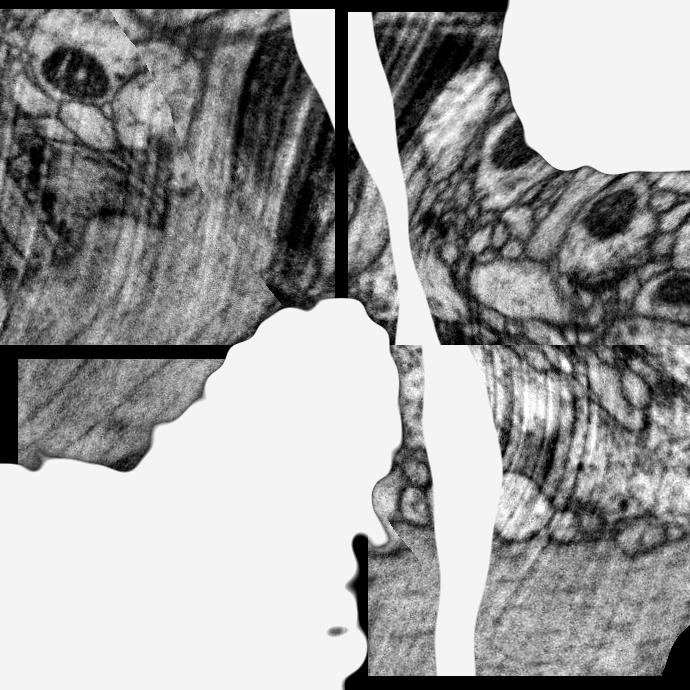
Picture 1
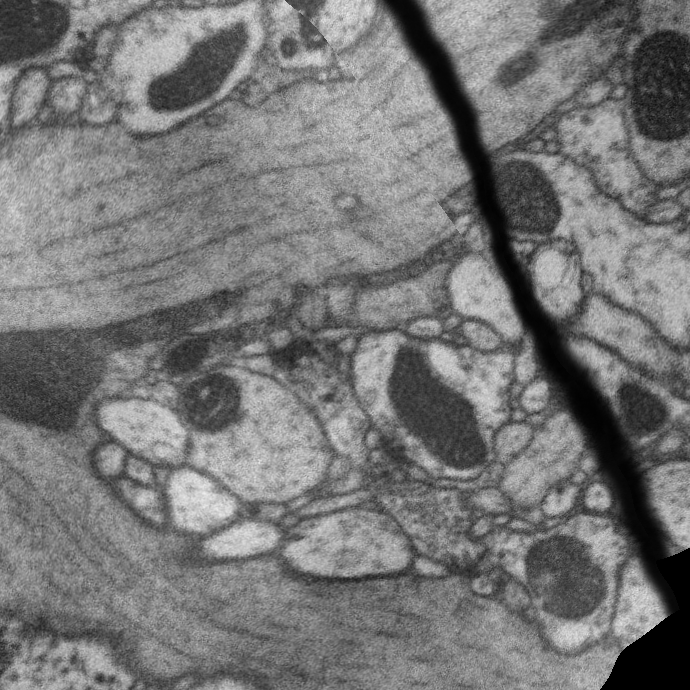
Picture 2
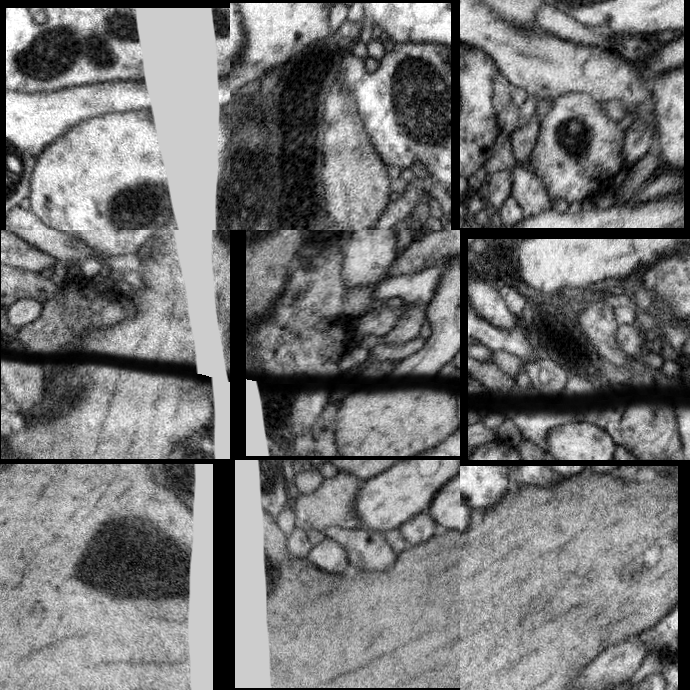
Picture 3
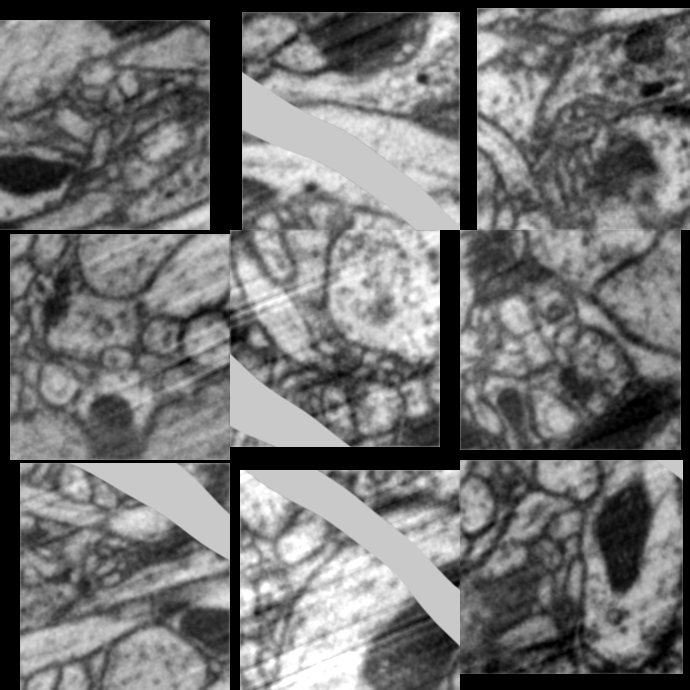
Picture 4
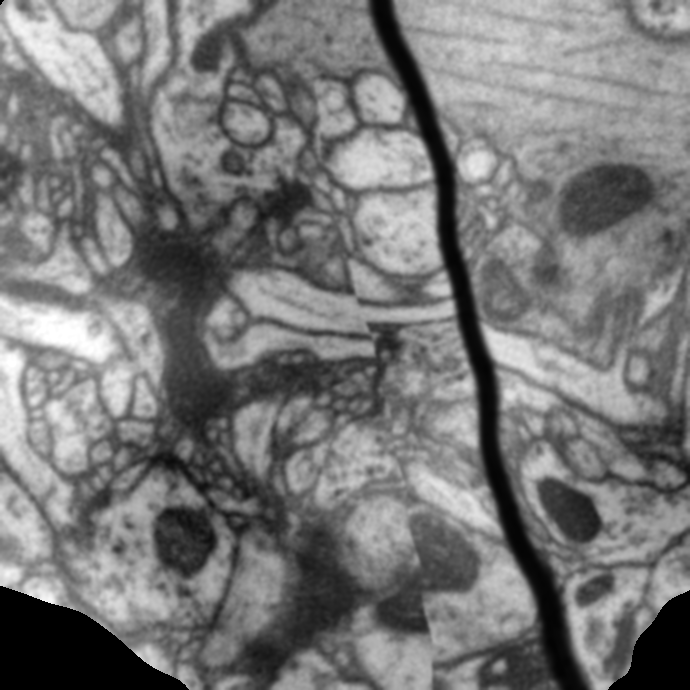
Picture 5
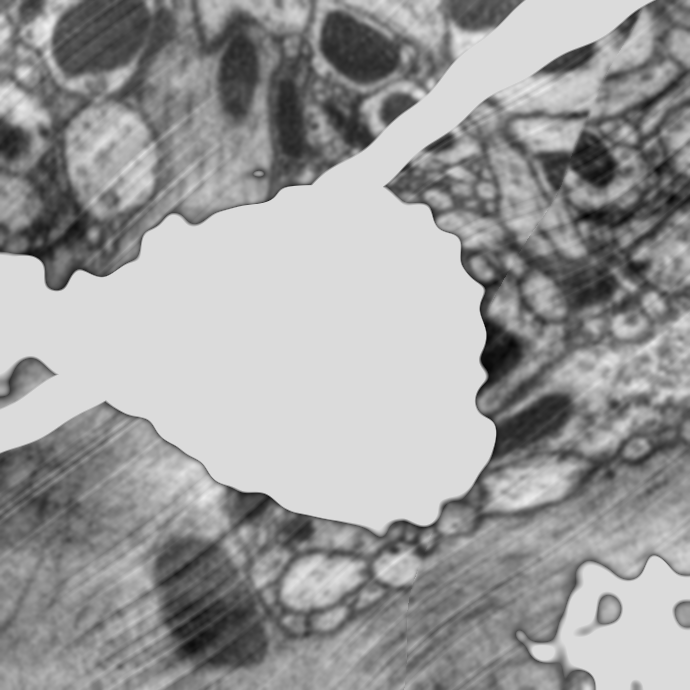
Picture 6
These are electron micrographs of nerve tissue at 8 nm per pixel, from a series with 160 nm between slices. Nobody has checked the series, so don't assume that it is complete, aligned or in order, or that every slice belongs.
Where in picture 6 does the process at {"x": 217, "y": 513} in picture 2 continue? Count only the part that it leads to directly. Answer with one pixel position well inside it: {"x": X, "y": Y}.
{"x": 401, "y": 567}

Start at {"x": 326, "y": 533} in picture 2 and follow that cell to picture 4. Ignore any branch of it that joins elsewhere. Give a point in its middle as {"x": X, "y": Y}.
{"x": 564, "y": 468}

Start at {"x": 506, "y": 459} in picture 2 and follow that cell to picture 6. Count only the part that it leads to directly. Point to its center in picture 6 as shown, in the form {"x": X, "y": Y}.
{"x": 545, "y": 295}

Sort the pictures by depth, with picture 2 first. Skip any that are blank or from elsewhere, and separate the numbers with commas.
2, 6, 1, 3, 5, 4

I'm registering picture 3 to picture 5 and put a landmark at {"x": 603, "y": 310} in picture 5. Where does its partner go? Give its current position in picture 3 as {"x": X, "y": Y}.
{"x": 49, "y": 496}

